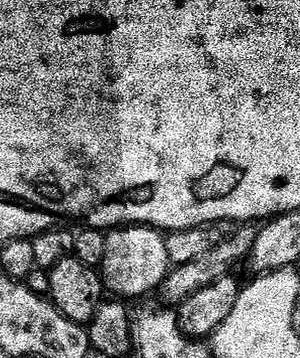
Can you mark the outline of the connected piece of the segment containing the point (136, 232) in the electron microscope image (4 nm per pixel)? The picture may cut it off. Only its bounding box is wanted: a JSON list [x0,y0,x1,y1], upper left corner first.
[98,226,170,300]

